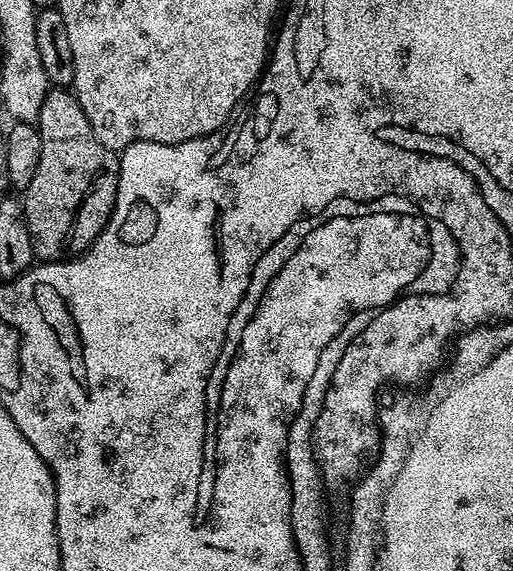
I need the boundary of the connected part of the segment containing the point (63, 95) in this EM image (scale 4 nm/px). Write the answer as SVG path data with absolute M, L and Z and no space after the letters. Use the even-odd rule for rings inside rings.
M52 87L46 92L36 128L40 135L40 163L36 163L36 175L32 175L32 183L26 185L20 200L35 258L39 262L57 261L67 255L83 253L97 239L100 231L104 231L116 203L120 179L119 154L96 139L77 97L66 87Z

